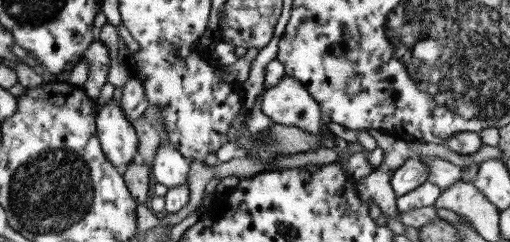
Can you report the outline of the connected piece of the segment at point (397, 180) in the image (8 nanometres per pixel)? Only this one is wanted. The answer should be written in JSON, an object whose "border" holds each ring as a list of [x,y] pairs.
{"border":[[[412,155],[392,173],[390,186],[396,192],[396,196],[399,197],[407,192],[412,192],[427,180],[428,166],[418,156]]]}

